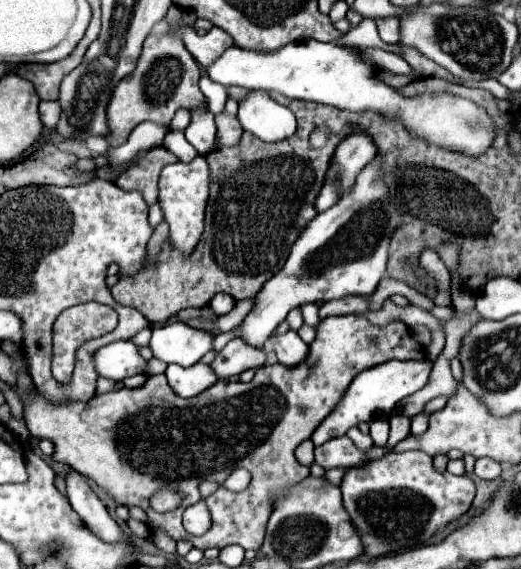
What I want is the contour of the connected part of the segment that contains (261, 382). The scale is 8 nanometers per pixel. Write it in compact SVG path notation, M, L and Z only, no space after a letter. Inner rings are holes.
M338 315L338 317L326 317L318 325L318 335L310 345L310 355L306 363L302 363L300 367L288 369L280 363L262 367L250 383L218 381L216 385L208 387L206 391L190 399L178 397L170 389L166 375L152 375L138 389L116 389L104 395L96 395L88 403L70 403L62 407L48 403L44 395L38 393L24 401L24 419L28 423L32 437L50 439L54 443L56 447L52 455L54 461L60 461L76 469L78 473L90 477L116 503L142 507L148 513L152 525L162 527L172 539L176 541L190 539L192 545L202 551L208 547L222 549L226 545L260 549L268 515L272 509L272 499L276 495L286 493L294 483L310 475L310 467L304 467L296 461L294 449L302 441L310 439L314 429L338 405L344 391L360 371L392 359L418 359L418 361L426 359L426 349L412 337L404 321L394 321L386 327L376 327L366 319L366 315ZM236 467L244 467L252 475L250 485L242 493L232 493L222 485L224 479ZM202 481L214 481L218 483L218 489L212 495L202 497L198 491ZM164 487L170 487L176 493L180 493L182 503L174 511L156 513L150 507L150 497ZM200 499L204 499L210 509L212 527L202 537L194 537L188 535L186 529L182 527L182 513L186 507L198 503Z

